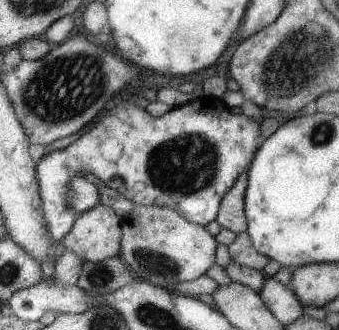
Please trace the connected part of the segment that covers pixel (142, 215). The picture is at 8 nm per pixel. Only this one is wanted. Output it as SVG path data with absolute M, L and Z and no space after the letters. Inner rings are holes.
M135 205L133 210L124 216L122 229L120 256L139 278L151 284L169 289L173 284L203 276L216 263L217 237L212 236L204 226L187 220L173 208Z

